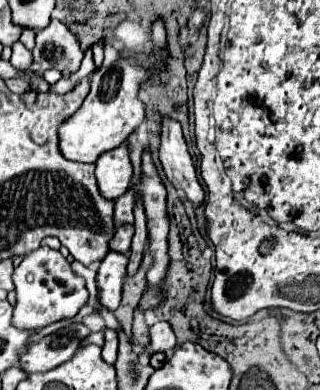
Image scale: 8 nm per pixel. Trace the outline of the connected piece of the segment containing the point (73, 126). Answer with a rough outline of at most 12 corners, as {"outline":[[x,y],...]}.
{"outline":[[167,28],[153,50],[119,56],[91,76],[91,92],[59,126],[67,160],[97,162],[145,120],[139,88],[165,72]]}

